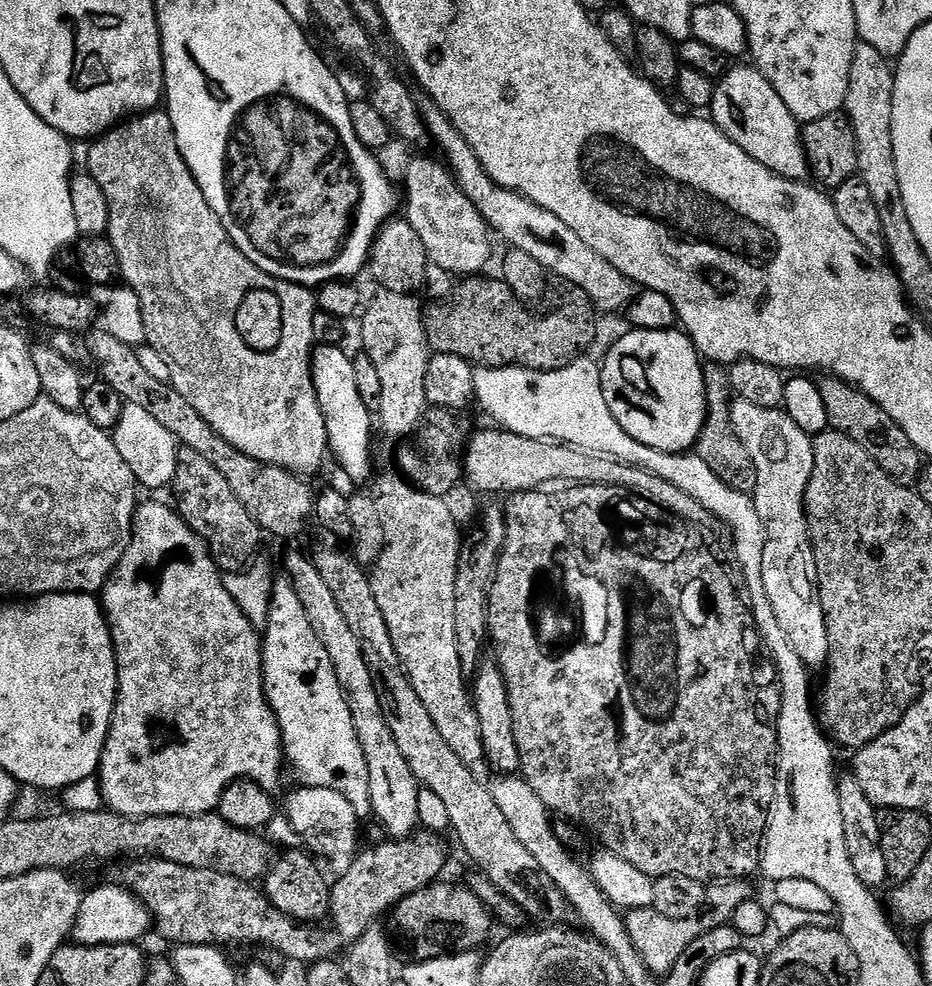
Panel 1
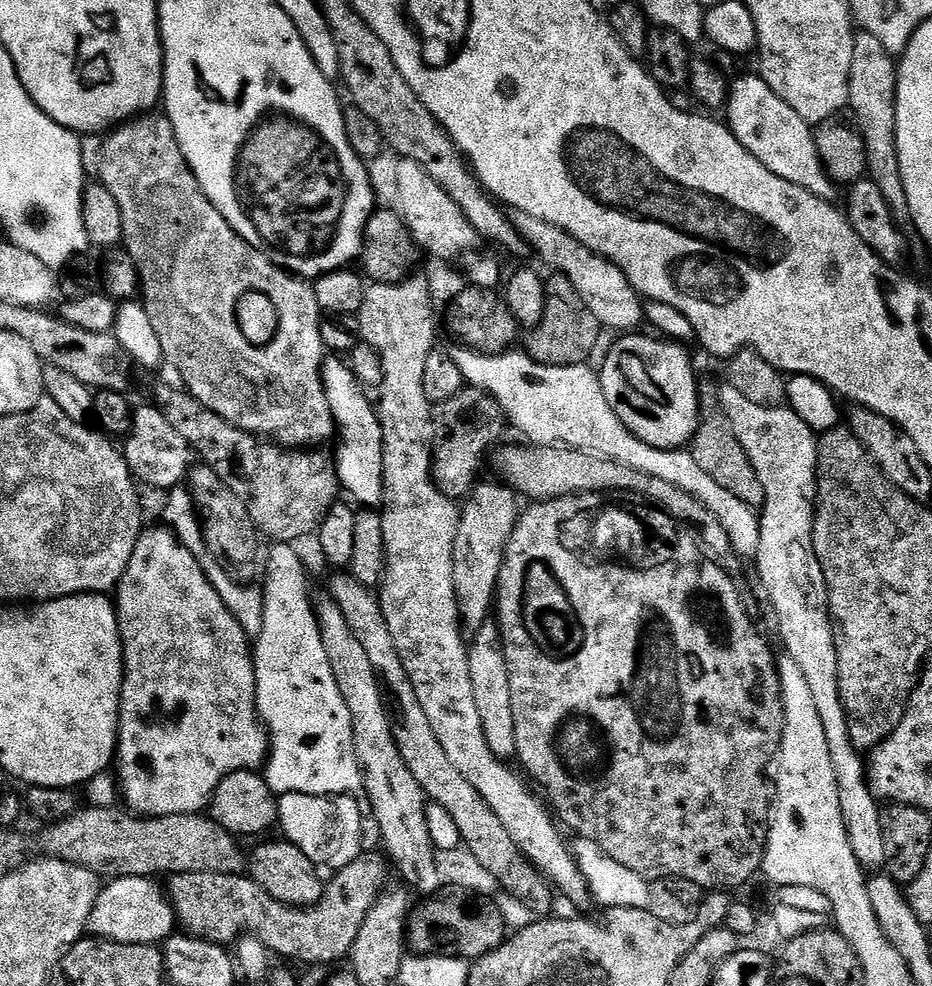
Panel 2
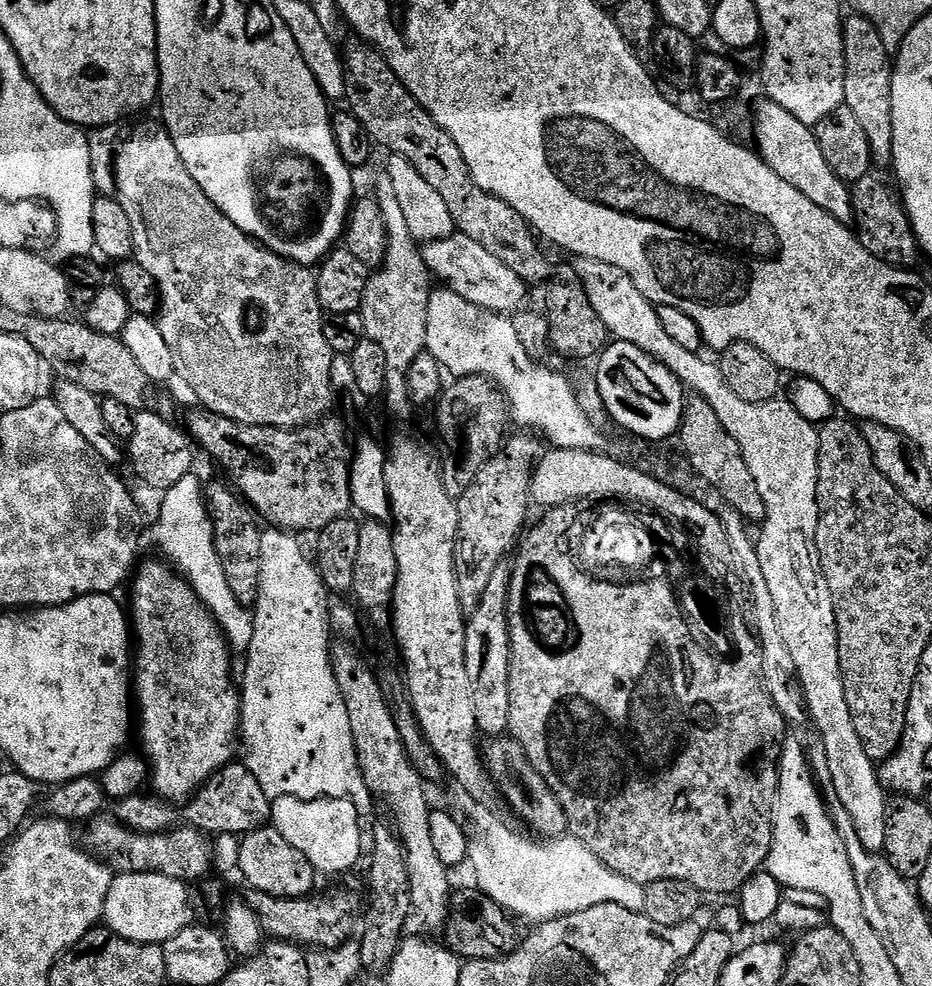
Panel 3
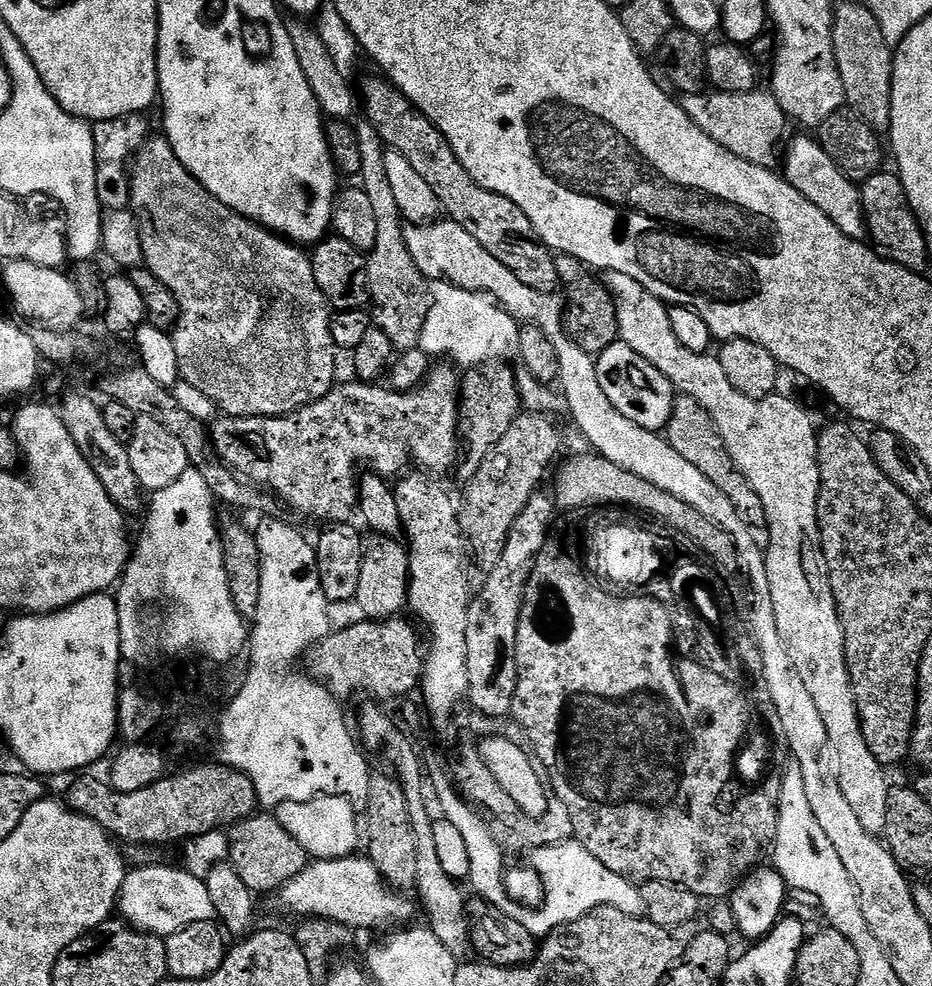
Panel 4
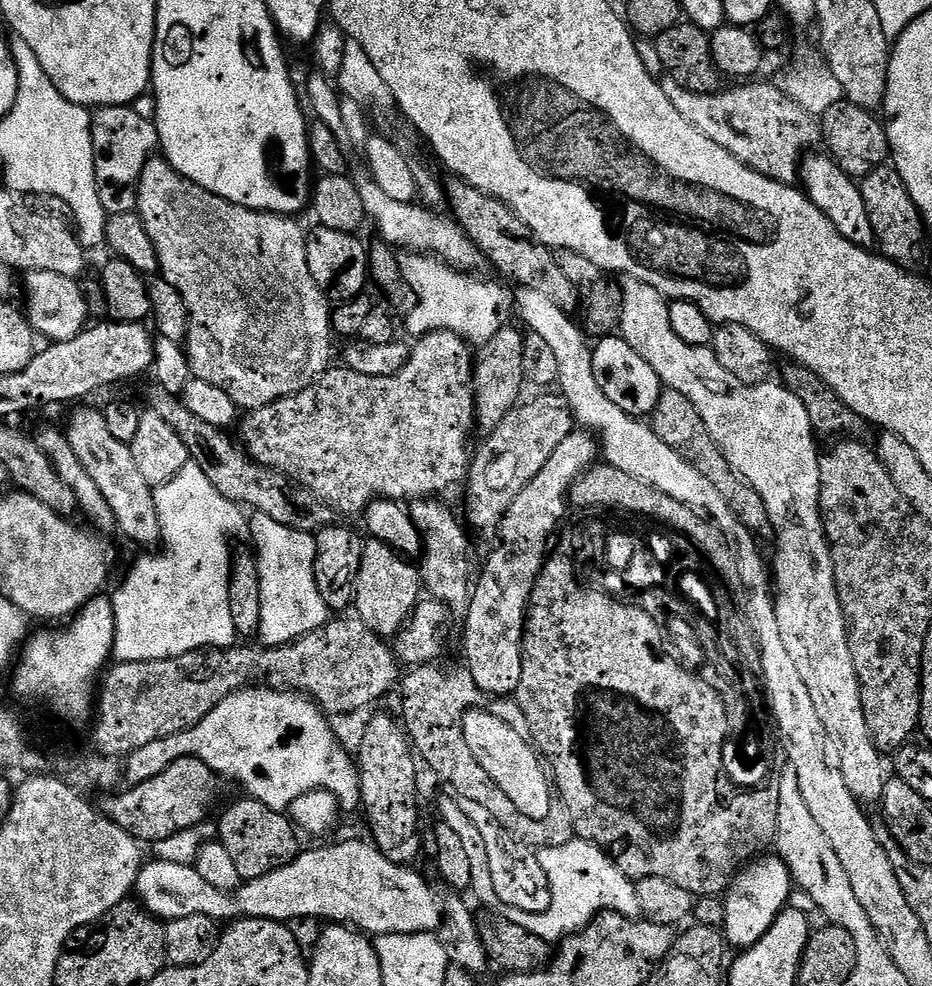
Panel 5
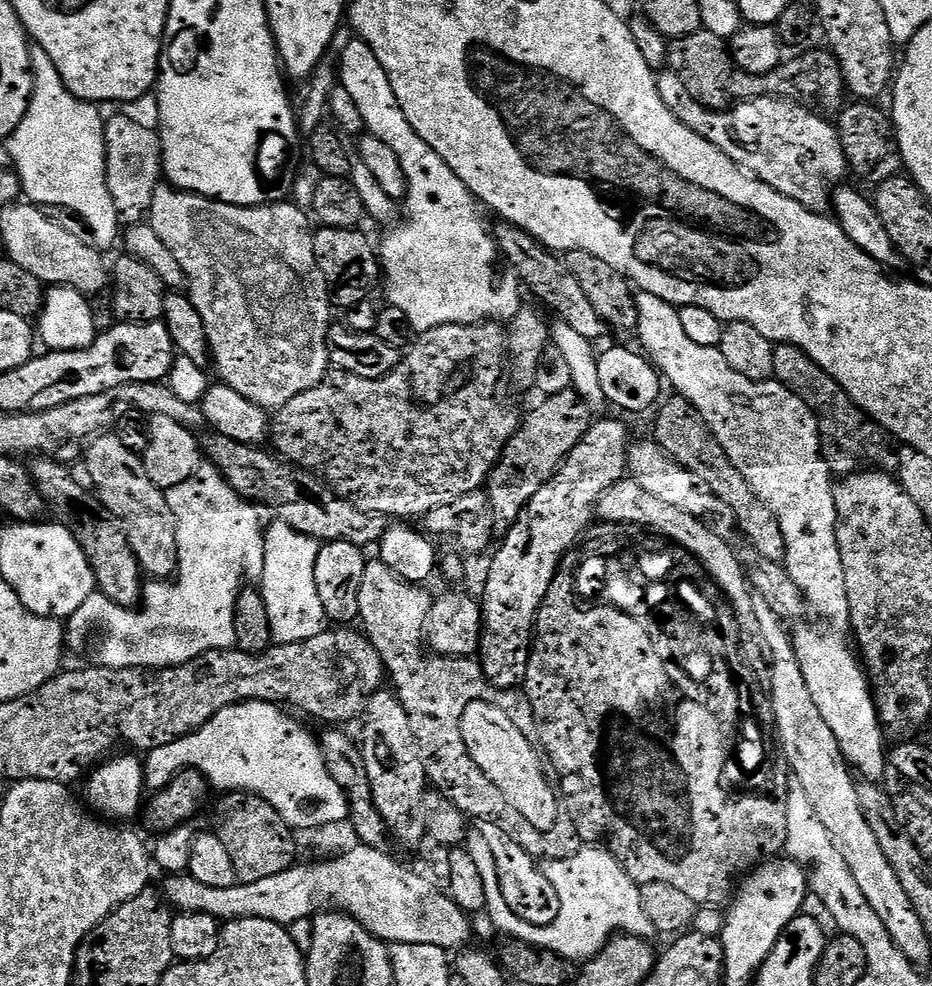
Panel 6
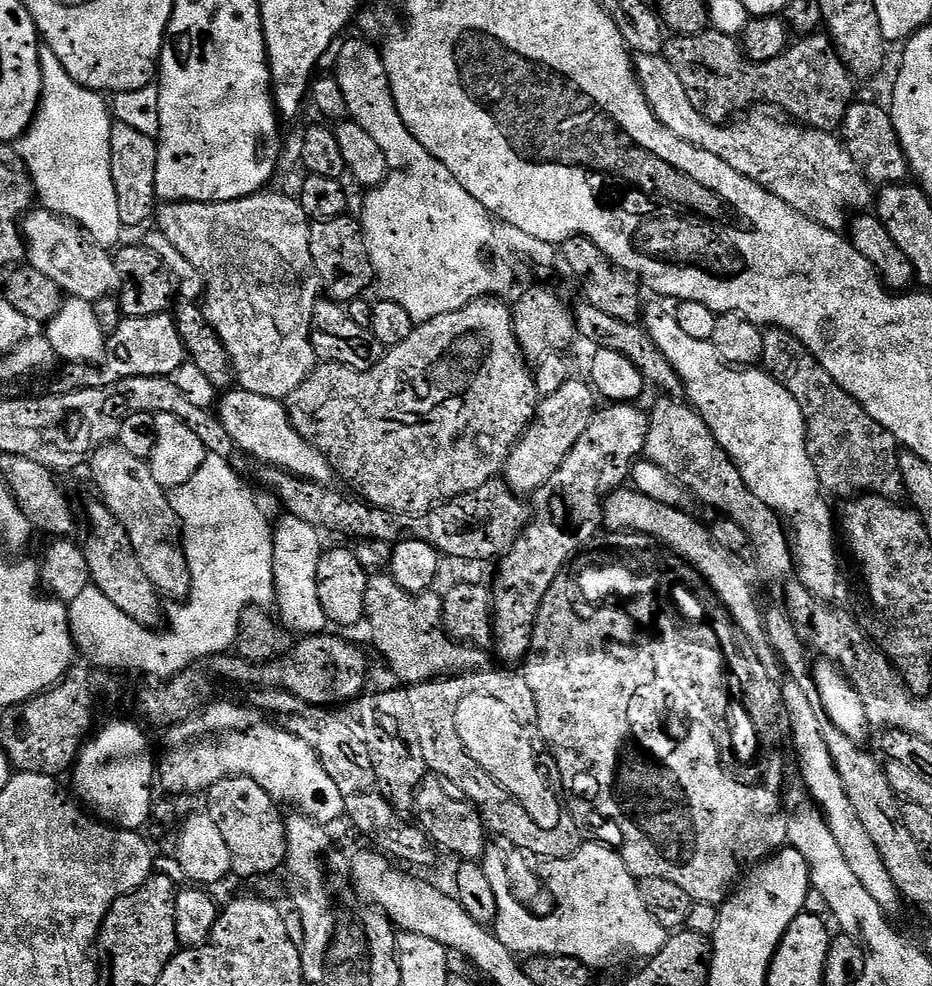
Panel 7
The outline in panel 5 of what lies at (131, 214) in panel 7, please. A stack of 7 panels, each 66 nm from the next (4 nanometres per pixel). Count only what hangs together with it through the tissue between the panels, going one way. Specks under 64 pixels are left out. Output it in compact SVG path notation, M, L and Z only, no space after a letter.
M132 106L99 109L93 115L92 136L95 152L99 156L97 179L105 212L111 217L135 213L139 209L141 174L160 145L160 135L155 121L144 118Z

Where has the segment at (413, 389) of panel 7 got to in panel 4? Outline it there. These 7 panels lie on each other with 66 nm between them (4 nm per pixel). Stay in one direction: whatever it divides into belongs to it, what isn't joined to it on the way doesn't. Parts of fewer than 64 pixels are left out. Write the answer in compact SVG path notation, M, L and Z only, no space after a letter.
M451 363L437 364L440 364L437 368L429 367L427 380L414 392L397 392L388 386L379 388L381 385L376 382L340 382L329 387L322 399L289 416L221 415L210 424L212 448L237 476L275 494L283 503L285 500L294 511L332 524L347 524L358 512L356 464L369 464L377 476L396 478L409 467L408 455L416 452L416 460L421 464L417 465L429 473L451 473L455 469L460 426L458 393L462 384Z

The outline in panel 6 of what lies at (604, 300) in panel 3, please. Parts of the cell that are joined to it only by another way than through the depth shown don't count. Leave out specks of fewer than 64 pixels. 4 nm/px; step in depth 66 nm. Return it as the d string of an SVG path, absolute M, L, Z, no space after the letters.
M641 291L636 292L636 305L638 322L634 332L640 335L639 347L643 355L667 383L668 380L672 383L671 391L675 395L685 396L694 410L698 410L714 434L718 446L722 446L728 461L736 467L738 474L742 474L742 478L746 478L756 497L770 506L774 518L778 518L778 526L782 526L782 538L786 538L786 554L782 563L788 570L788 577L803 594L805 605L809 609L813 608L824 623L812 624L809 628L800 628L791 633L798 666L802 666L802 678L806 678L806 687L810 689L810 698L814 698L814 706L818 706L818 714L822 714L826 726L834 730L834 738L838 738L838 746L848 761L849 769L856 771L857 768L865 781L882 781L884 771L887 773L890 768L890 756L886 748L884 752L886 729L876 712L874 693L865 669L858 663L857 653L848 649L852 619L846 594L846 574L842 570L842 554L838 550L836 537L836 507L832 493L834 476L828 471L828 463L820 454L818 422L806 402L786 390L786 386L782 386L775 378L766 381L747 380L727 365L719 347L698 346L683 330L677 305Z

